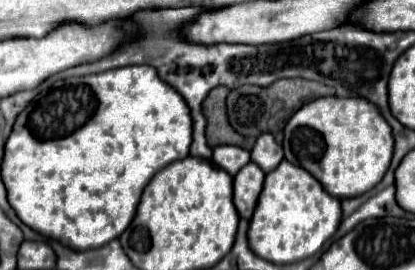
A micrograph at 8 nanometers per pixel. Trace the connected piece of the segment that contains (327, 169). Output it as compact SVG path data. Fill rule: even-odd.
M320 97L302 105L284 127L284 159L310 171L328 193L340 193L340 199L358 197L382 181L394 151L392 129L378 107L362 97Z

